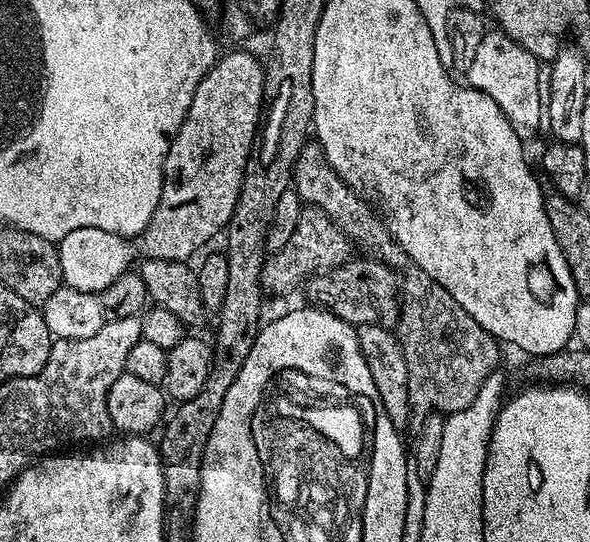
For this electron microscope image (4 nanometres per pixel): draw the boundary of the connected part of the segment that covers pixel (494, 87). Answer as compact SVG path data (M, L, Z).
M489 32L471 60L467 82L479 92L491 96L491 100L503 108L518 134L528 136L543 126L543 70L537 66L540 66L539 59L519 43L512 42L500 32Z

